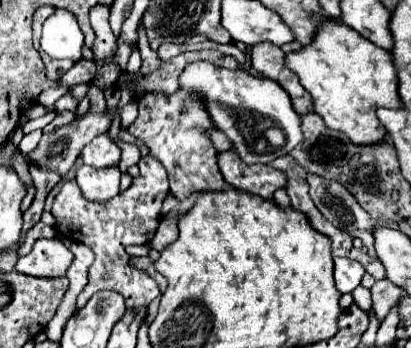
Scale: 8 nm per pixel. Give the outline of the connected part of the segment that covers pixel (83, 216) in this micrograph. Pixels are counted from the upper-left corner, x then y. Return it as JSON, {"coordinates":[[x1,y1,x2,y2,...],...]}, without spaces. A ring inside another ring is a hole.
{"coordinates":[[143,157,139,161,139,167,141,167,141,173,139,177,133,179,131,187,109,201,103,201,103,203,87,201,73,179,61,185,53,201,51,213,57,219,55,229,61,231,63,237,81,241,95,251,95,261,89,267,89,283,77,297,77,309,85,307,85,301,89,301,89,297,101,289,113,289,121,293,129,309,149,305,155,297,159,297,157,283,129,263,129,255,125,253,125,247,151,241,161,219,163,199,169,193,169,181,167,181,165,167,153,157]]}

